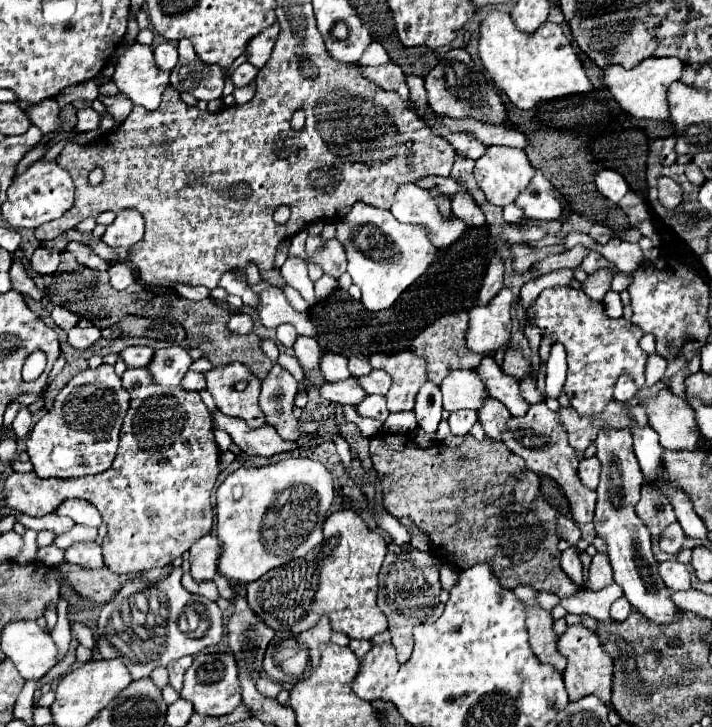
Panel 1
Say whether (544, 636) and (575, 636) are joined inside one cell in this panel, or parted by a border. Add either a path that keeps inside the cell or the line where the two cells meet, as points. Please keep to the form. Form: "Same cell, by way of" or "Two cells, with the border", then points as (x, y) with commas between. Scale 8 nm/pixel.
Two cells, with the border (558, 637), (557, 648), (559, 649), (559, 652), (566, 658), (566, 668), (565, 671), (562, 673)

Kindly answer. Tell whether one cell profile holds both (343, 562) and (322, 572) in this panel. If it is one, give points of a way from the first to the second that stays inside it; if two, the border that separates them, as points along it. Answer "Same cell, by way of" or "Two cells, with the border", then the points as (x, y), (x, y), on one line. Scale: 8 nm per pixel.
Same cell, by way of (332, 567)

